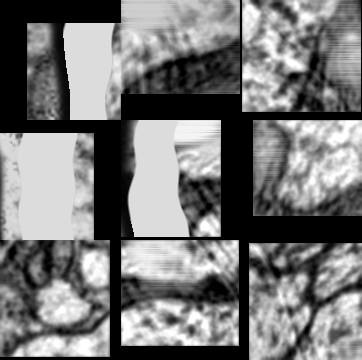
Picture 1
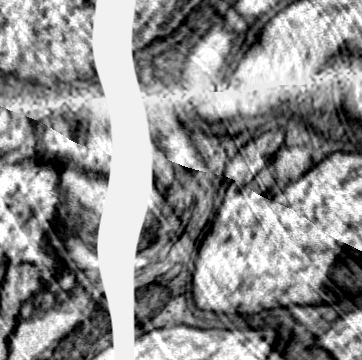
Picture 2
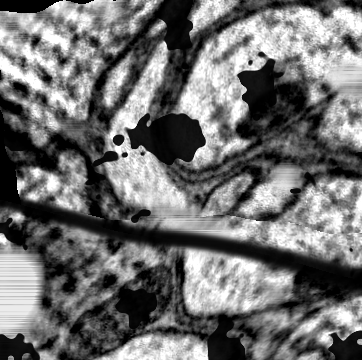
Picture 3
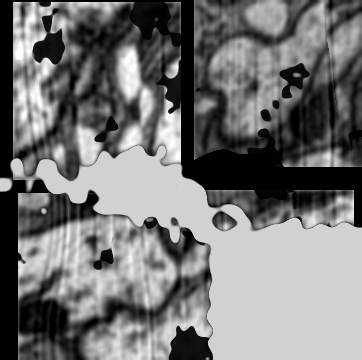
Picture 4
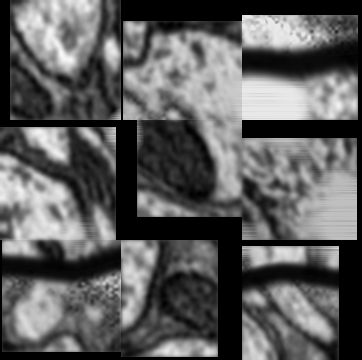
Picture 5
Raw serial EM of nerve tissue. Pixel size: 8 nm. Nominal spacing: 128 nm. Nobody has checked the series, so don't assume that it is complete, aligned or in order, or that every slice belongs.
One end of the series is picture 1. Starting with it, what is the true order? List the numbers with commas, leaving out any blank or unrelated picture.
1, 4, 5, 3, 2

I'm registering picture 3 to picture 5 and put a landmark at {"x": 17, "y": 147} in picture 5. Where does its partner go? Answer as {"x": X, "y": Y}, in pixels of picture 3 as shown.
{"x": 250, "y": 0}

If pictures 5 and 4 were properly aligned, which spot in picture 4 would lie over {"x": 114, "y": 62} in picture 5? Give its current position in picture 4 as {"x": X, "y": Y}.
{"x": 210, "y": 112}

